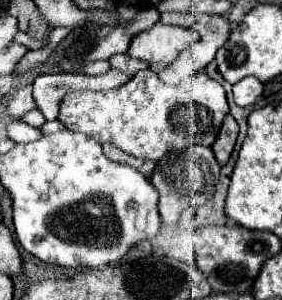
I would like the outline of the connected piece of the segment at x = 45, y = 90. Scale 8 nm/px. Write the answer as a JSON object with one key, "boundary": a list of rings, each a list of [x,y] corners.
{"boundary":[[[109,70],[103,76],[87,76],[87,74],[39,74],[33,98],[37,108],[43,112],[47,120],[55,120],[59,114],[59,106],[65,94],[75,90],[111,90],[125,84],[129,76]]]}

